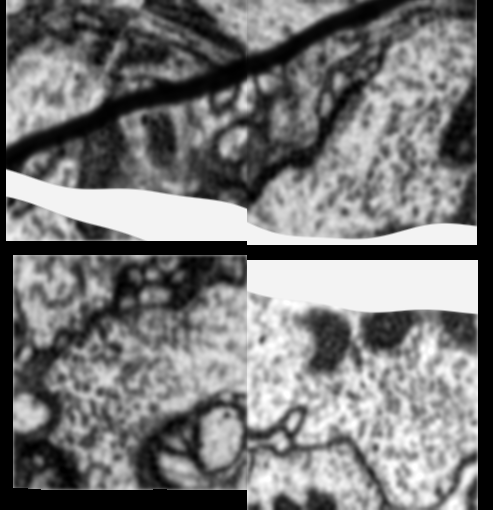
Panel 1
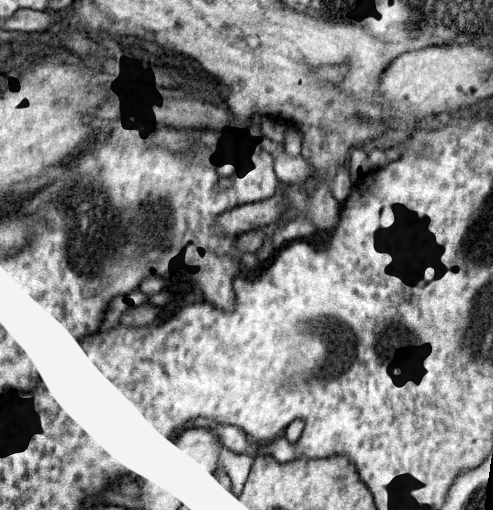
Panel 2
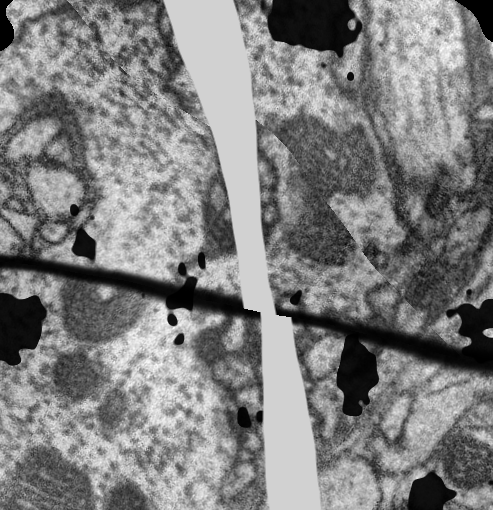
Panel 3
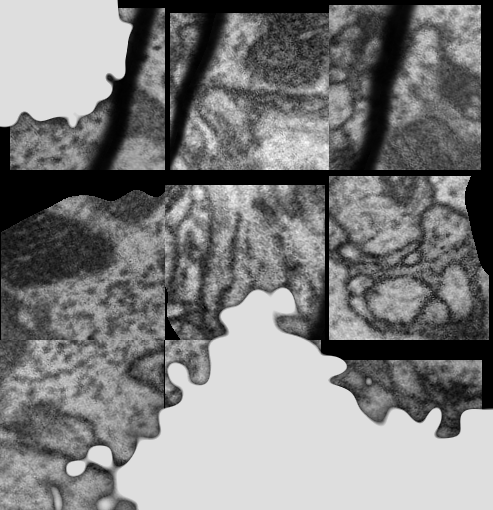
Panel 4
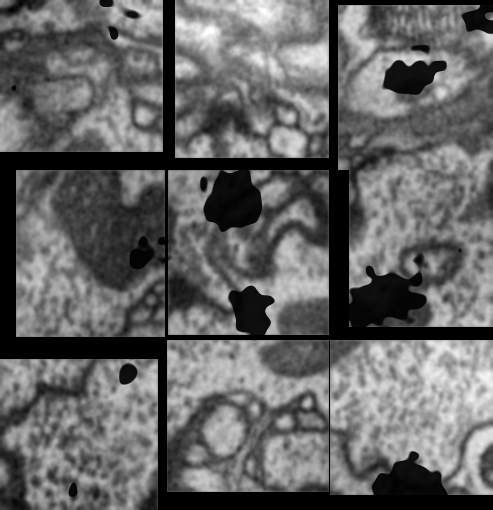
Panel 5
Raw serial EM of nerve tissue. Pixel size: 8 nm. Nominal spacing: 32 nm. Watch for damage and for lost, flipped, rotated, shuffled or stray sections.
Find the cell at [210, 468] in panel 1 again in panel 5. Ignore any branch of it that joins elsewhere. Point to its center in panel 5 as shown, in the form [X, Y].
[225, 431]

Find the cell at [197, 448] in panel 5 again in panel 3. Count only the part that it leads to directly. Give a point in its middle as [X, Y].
[58, 152]

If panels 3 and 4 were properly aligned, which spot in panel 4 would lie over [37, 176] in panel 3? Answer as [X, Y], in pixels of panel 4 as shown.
[425, 291]

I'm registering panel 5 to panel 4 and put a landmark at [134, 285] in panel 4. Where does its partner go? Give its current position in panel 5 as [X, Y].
[448, 213]

